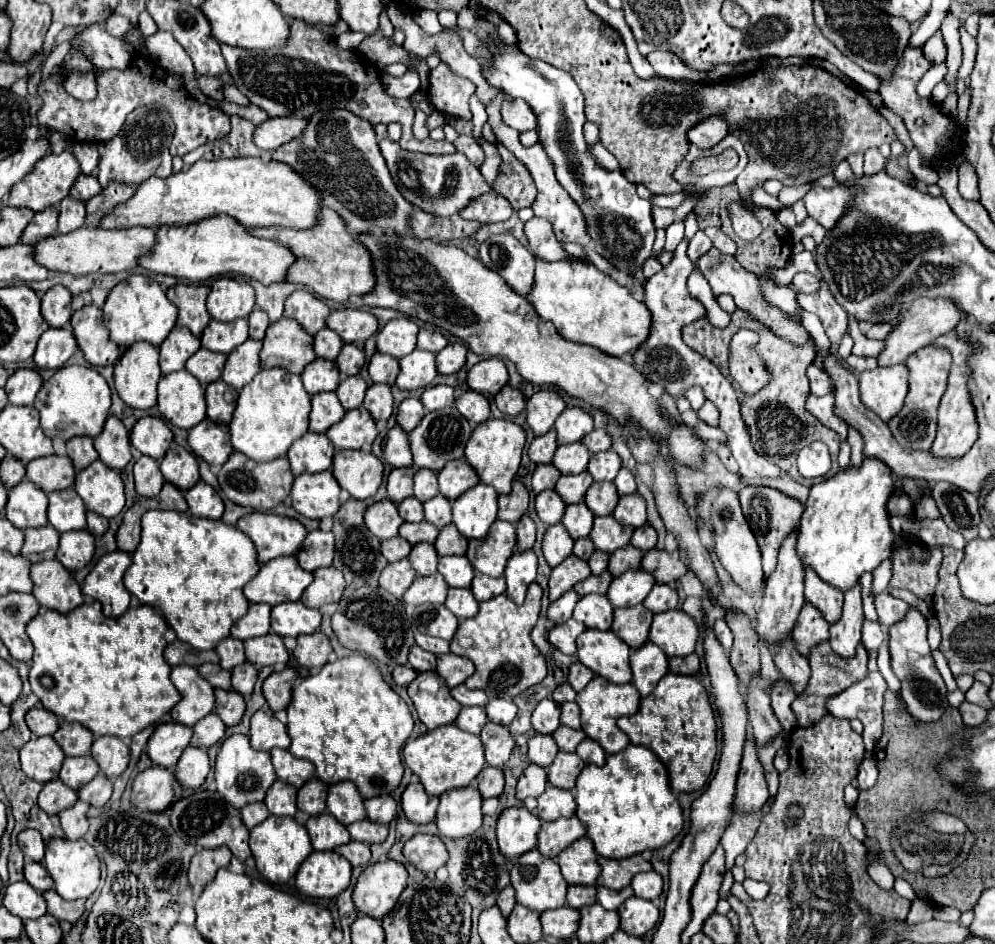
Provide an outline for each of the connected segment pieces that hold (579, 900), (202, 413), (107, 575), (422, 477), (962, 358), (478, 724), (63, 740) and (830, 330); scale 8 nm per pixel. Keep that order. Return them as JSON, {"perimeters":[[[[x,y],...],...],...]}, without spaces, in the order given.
{"perimeters":[[[[570,885],[568,887],[568,905],[580,909],[584,905],[596,903],[596,887],[594,885]]],[[[186,369],[162,375],[158,383],[158,409],[172,425],[190,429],[206,417],[204,387]]],[[[116,549],[100,557],[94,569],[84,579],[82,593],[100,601],[106,617],[120,617],[128,609],[130,593],[126,591],[122,577],[130,563],[130,555],[126,551]]],[[[416,471],[414,473],[414,497],[422,503],[432,499],[438,493],[438,481],[436,471]]],[[[942,335],[936,339],[938,345],[950,349],[952,353],[952,371],[948,377],[948,389],[942,397],[940,409],[938,409],[938,435],[930,447],[930,453],[936,457],[944,457],[944,459],[960,459],[962,455],[966,455],[966,451],[974,445],[976,441],[976,433],[978,433],[978,423],[976,423],[976,413],[970,401],[970,393],[966,389],[968,383],[968,355],[970,355],[970,347],[966,343],[960,343],[956,337],[952,335]]],[[[462,707],[460,715],[458,715],[458,719],[456,719],[456,725],[458,725],[462,731],[480,735],[482,727],[486,725],[486,721],[488,721],[488,717],[486,717],[484,707]]],[[[60,723],[58,731],[52,735],[66,755],[88,755],[94,735],[80,723]]],[[[822,287],[820,291],[816,291],[812,295],[798,291],[796,299],[802,309],[812,311],[820,317],[820,321],[826,329],[826,335],[832,341],[832,349],[836,349],[840,337],[846,333],[846,327],[848,327],[846,311],[842,311],[842,307],[838,307],[838,303],[834,303],[834,297],[830,295],[830,291],[826,287]]]]}

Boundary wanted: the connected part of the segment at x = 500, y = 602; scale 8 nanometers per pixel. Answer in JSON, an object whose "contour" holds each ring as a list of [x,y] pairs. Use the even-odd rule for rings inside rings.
{"contour":[[[530,583],[524,605],[516,605],[508,595],[498,595],[480,603],[476,617],[460,623],[454,639],[450,641],[450,651],[472,659],[476,665],[474,675],[466,679],[468,689],[482,689],[488,697],[516,697],[546,677],[546,657],[530,639],[530,631],[538,621],[540,599],[540,585]],[[464,639],[468,639],[468,647],[462,643]]]}

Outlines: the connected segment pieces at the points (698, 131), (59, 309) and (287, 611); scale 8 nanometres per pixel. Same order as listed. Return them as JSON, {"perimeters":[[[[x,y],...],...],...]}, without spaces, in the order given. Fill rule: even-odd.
{"perimeters":[[[[712,115],[710,119],[702,119],[702,123],[696,123],[694,127],[690,127],[690,131],[686,131],[686,137],[690,139],[690,143],[698,145],[700,149],[714,147],[726,135],[728,135],[728,127],[722,115]]],[[[56,285],[48,289],[42,297],[42,317],[48,321],[50,327],[64,327],[68,325],[72,317],[72,307],[70,307],[72,295],[66,287]]],[[[300,601],[280,603],[272,609],[272,631],[282,637],[314,633],[320,627],[320,621],[322,621],[320,611],[304,607]]]]}

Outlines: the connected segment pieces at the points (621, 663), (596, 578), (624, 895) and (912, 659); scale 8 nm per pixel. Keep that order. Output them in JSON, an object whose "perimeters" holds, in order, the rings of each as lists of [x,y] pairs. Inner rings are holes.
{"perimeters":[[[[586,629],[578,637],[578,659],[596,675],[612,683],[628,683],[632,679],[628,657],[630,647],[612,631]]],[[[604,571],[602,575],[590,575],[588,579],[584,579],[582,583],[578,583],[576,587],[574,587],[574,591],[580,595],[580,597],[584,597],[584,595],[588,595],[588,593],[606,593],[608,591],[608,587],[610,587],[610,581],[612,581],[614,577],[610,577],[610,571]]],[[[598,887],[598,903],[604,909],[618,909],[632,895],[634,895],[632,887],[624,887],[622,891],[610,891],[608,887]]],[[[910,609],[906,613],[906,619],[892,625],[888,629],[888,649],[890,649],[890,665],[894,675],[900,679],[900,695],[906,703],[906,709],[912,717],[918,721],[936,721],[942,717],[948,699],[946,699],[946,685],[934,665],[934,659],[930,655],[930,647],[926,641],[926,619],[920,611]]]]}

